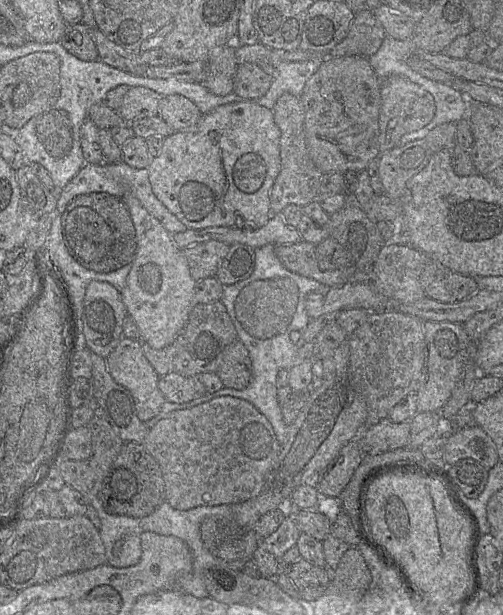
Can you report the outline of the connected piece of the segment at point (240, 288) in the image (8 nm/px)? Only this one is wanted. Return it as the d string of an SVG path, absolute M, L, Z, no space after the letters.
M272 244L254 248L255 266L252 274L243 281L224 286L220 299L235 326L237 338L249 352L252 363L252 380L249 386L243 390L223 387L219 391L204 394L188 403L165 401L156 416L143 422L148 431L172 411L195 407L216 397L232 396L254 405L272 425L280 445L285 444L288 424L283 419L282 406L278 402L277 374L281 369L290 369L307 358L313 358L313 346L296 345L291 340L291 334L303 330L310 321L306 310L306 297L311 292L325 292L331 287L325 287L313 278L285 268L277 257L275 248Z

